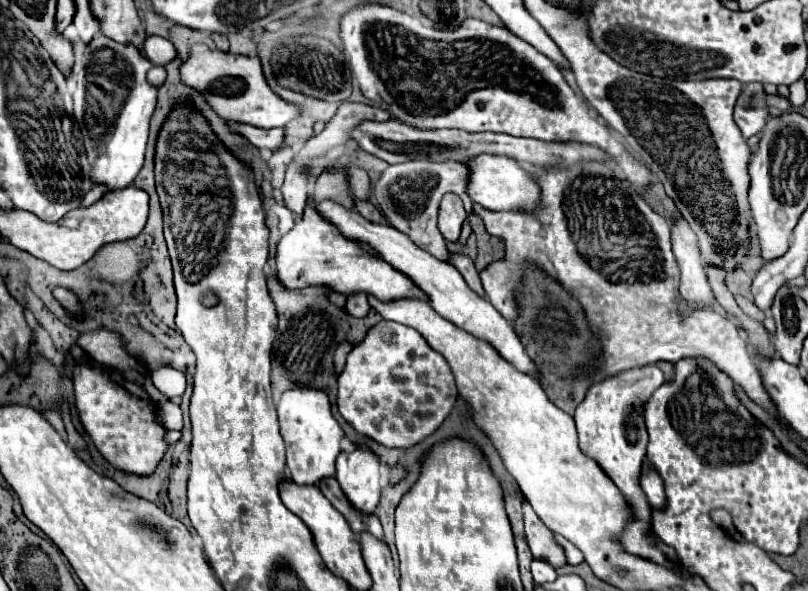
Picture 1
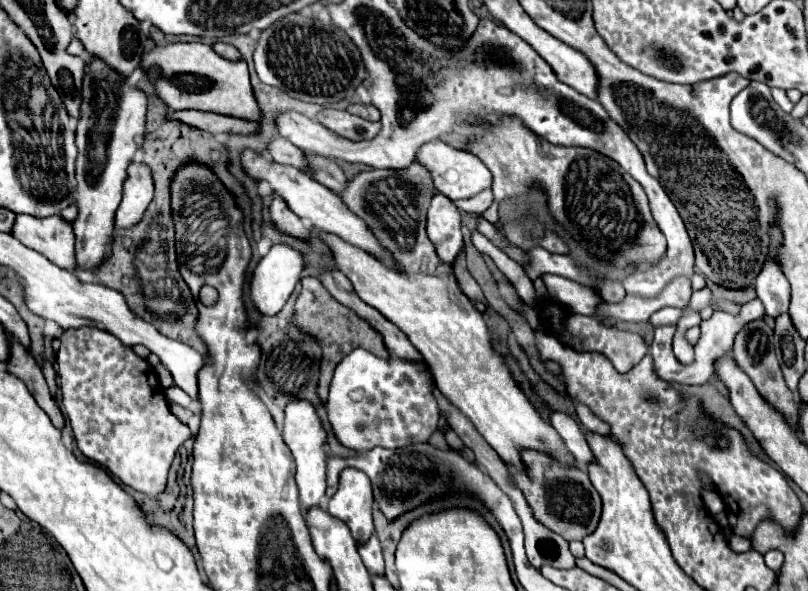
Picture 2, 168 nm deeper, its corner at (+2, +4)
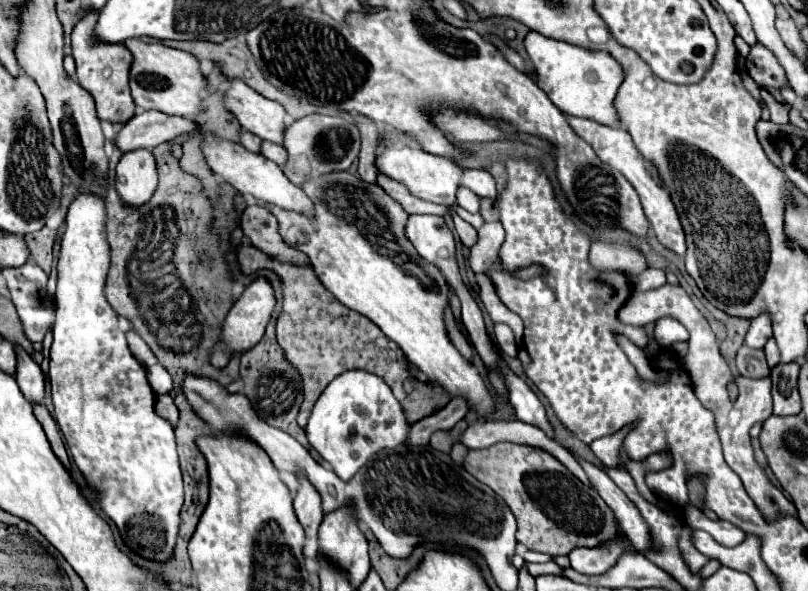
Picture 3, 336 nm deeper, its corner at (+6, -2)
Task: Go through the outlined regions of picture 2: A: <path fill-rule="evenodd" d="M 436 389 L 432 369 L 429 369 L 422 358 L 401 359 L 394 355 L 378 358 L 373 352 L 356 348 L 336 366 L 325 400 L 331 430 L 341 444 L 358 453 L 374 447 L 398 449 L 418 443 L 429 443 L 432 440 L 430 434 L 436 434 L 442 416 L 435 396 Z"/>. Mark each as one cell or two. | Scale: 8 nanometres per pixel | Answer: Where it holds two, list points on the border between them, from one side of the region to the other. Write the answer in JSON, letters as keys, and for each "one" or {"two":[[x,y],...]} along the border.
{"A":"one"}

